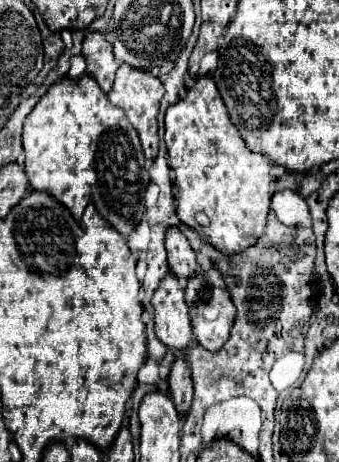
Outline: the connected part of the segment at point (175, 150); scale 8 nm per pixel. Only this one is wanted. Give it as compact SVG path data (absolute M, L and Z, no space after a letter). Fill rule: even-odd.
M203 75L187 91L185 99L167 109L165 143L177 185L177 217L195 229L223 255L237 255L251 247L265 231L271 187L271 161L251 153L237 127L231 123L223 99L209 75ZM198 213L209 217L207 227L197 225Z

